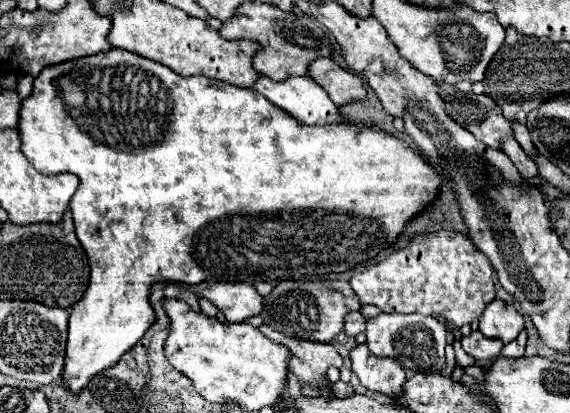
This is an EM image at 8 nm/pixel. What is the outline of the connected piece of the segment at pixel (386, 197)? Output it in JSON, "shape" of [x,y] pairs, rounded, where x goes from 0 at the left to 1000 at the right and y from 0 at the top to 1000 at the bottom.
{"shape":[[[193,116],[189,126],[175,126],[175,131],[165,131],[165,136],[154,136],[154,140],[140,140],[140,145],[126,145],[126,150],[112,150],[105,160],[84,160],[74,169],[74,179],[60,194],[60,218],[56,228],[39,247],[35,257],[35,300],[32,300],[32,315],[35,315],[35,329],[39,329],[39,368],[42,378],[49,383],[49,392],[74,421],[102,421],[102,416],[126,416],[140,431],[140,462],[133,462],[126,475],[121,492],[125,508],[133,576],[140,581],[151,620],[154,620],[154,639],[158,639],[158,688],[154,688],[154,702],[151,712],[140,722],[140,731],[133,731],[133,741],[126,741],[123,751],[123,799],[119,799],[119,843],[116,843],[116,881],[112,881],[112,906],[109,906],[109,920],[112,930],[126,944],[126,949],[140,949],[161,910],[168,910],[172,901],[200,886],[211,862],[218,852],[225,852],[239,828],[242,818],[249,818],[249,809],[256,809],[256,799],[267,789],[270,780],[270,751],[260,731],[260,712],[263,712],[263,692],[270,683],[323,683],[323,688],[351,688],[365,673],[375,673],[375,678],[386,678],[386,673],[396,673],[396,678],[432,678],[432,673],[456,673],[456,678],[526,678],[526,673],[558,673],[558,668],[575,668],[575,663],[593,663],[593,659],[607,659],[607,654],[618,654],[625,649],[628,639],[639,639],[642,630],[653,630],[656,620],[663,620],[674,600],[684,600],[688,591],[695,591],[695,581],[702,576],[702,567],[709,562],[716,533],[730,528],[737,513],[744,513],[758,489],[768,484],[772,475],[772,455],[779,446],[779,431],[772,421],[772,412],[765,412],[761,397],[754,397],[754,387],[726,354],[698,339],[695,329],[688,329],[684,320],[674,320],[674,315],[663,315],[663,310],[653,310],[653,305],[635,305],[628,295],[618,295],[618,291],[604,291],[604,295],[589,295],[589,300],[575,300],[575,305],[533,305],[526,291],[512,286],[505,271],[491,266],[488,257],[477,257],[477,247],[470,247],[467,237],[456,237],[456,228],[442,223],[439,213],[418,213],[418,208],[407,208],[407,203],[396,203],[396,199],[386,199],[386,194],[372,194],[372,189],[361,189],[361,184],[316,184],[309,179],[305,169],[298,169],[295,160],[281,155],[281,150],[270,150],[270,145],[260,145],[260,140],[249,140],[242,131],[232,131],[225,121],[204,121],[204,116]]]}

